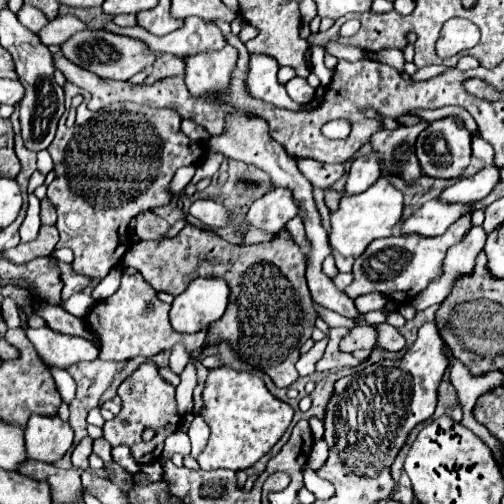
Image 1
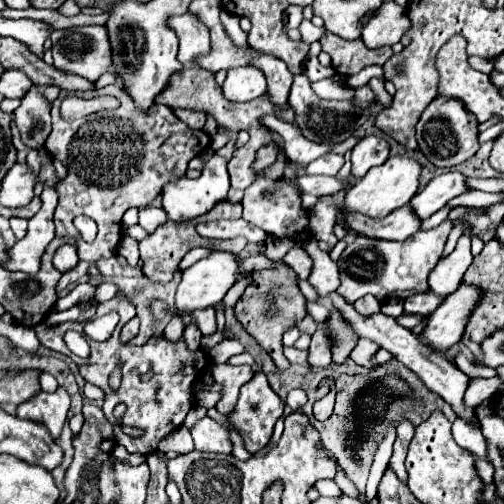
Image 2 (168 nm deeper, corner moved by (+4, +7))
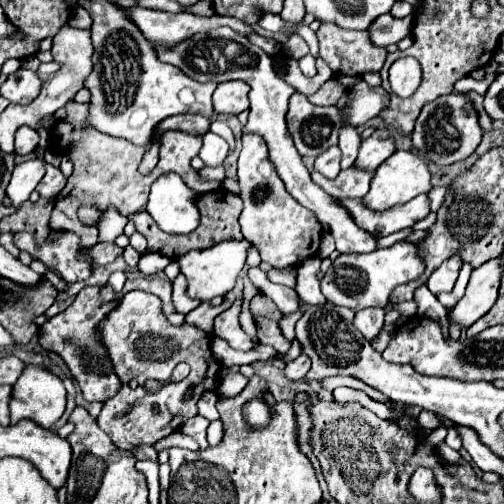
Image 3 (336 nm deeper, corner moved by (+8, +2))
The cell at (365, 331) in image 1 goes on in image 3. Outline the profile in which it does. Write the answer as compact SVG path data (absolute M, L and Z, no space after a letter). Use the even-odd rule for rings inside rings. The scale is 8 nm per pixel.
M300 354L296 360L290 360L286 364L286 376L290 380L298 380L298 378L304 378L306 372L310 370L310 358L306 354Z

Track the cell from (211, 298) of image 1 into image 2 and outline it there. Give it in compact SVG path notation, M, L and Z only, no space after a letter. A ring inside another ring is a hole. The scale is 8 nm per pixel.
M212 251L182 273L182 281L176 291L176 307L190 311L214 307L236 281L236 257L226 251Z

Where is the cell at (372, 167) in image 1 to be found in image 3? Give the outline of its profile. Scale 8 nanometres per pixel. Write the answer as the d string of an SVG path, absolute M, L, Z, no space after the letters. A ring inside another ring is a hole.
M374 130L372 136L362 140L354 166L358 166L360 170L366 170L366 172L374 172L388 156L394 154L394 150L396 150L394 140L388 136L388 132Z

